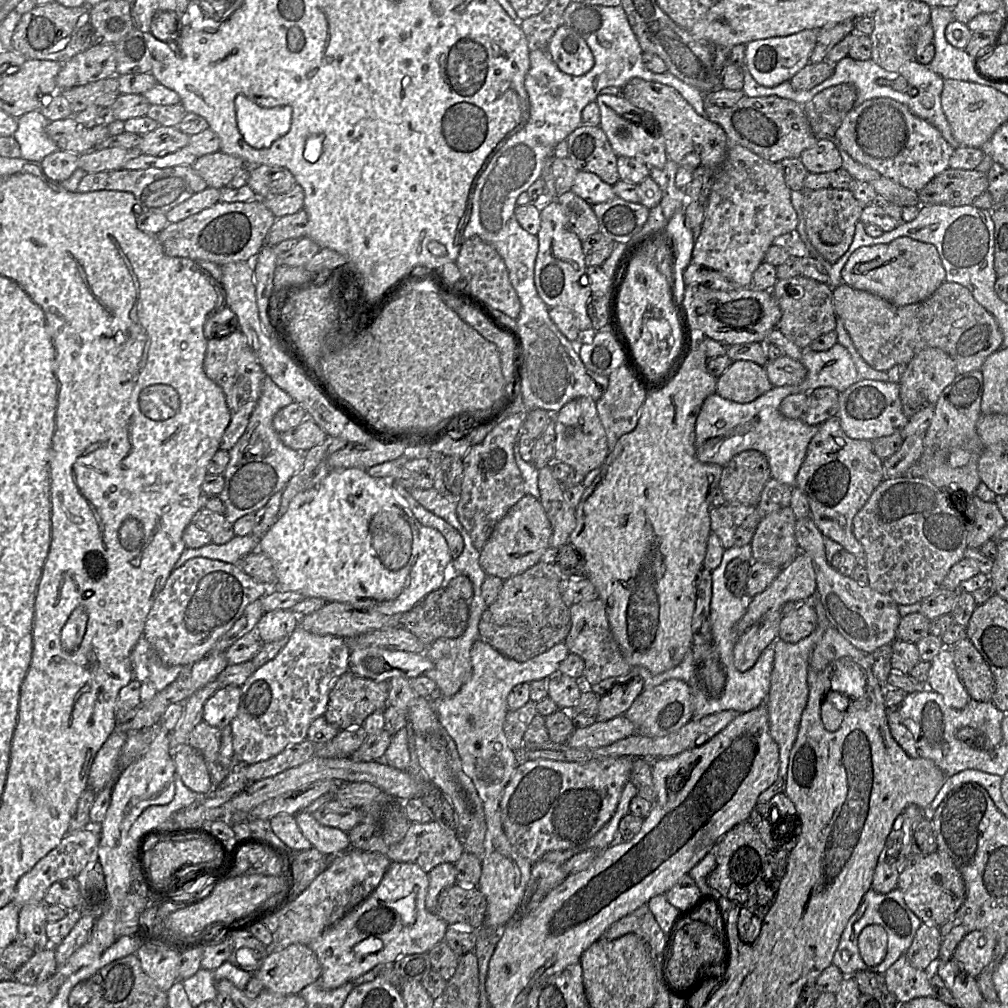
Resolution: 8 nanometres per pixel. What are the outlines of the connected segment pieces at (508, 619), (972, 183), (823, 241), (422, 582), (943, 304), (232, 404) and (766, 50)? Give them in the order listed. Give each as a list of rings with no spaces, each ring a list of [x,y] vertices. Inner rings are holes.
[[[547,557],[528,570],[504,581],[497,599],[483,612],[479,621],[480,639],[502,655],[525,662],[564,642],[571,629],[570,606],[559,590],[562,579]]]
[[[947,168],[920,191],[921,205],[970,205],[983,192],[988,190],[988,174],[979,170]]]
[[[804,189],[803,214],[806,231],[812,245],[829,262],[835,263],[849,249],[863,206],[849,189]]]
[[[361,468],[330,469],[325,478],[314,488],[298,493],[289,502],[287,511],[277,518],[260,540],[259,548],[274,564],[277,582],[274,588],[282,592],[297,592],[306,597],[324,599],[326,602],[343,602],[353,605],[362,605],[367,609],[385,615],[401,615],[409,611],[429,593],[443,587],[451,575],[453,558],[444,536],[434,528],[422,525],[413,515],[407,501],[392,489],[392,482],[384,478],[372,477]]]
[[[945,281],[928,299],[922,302],[904,306],[896,306],[875,294],[858,290],[845,283],[841,283],[839,286],[833,289],[833,304],[836,315],[842,319],[843,324],[848,331],[857,351],[872,368],[880,371],[887,372],[890,368],[897,364],[907,365],[920,351],[933,347],[939,348],[946,352],[954,360],[958,374],[964,374],[971,371],[980,370],[986,359],[1002,346],[1003,336],[994,316],[975,300],[967,287],[956,282]]]
[[[237,329],[223,338],[209,339],[204,358],[206,375],[220,386],[230,411],[230,422],[225,429],[219,449],[229,451],[243,435],[250,416],[258,402],[266,374],[250,349],[245,335]]]
[[[807,29],[785,37],[755,40],[745,45],[745,64],[755,81],[765,87],[775,87],[791,78],[809,64],[820,29]]]

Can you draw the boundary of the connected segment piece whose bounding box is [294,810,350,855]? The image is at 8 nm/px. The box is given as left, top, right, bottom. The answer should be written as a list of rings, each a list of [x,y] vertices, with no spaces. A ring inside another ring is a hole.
[[[300,811],[295,820],[312,846],[325,855],[337,855],[350,848],[348,833],[320,824],[311,813]]]

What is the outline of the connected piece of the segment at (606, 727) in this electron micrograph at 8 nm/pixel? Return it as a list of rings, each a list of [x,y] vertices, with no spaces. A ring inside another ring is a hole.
[[[621,715],[607,721],[597,721],[593,725],[575,729],[566,742],[570,748],[589,749],[611,745],[636,734],[634,724]]]

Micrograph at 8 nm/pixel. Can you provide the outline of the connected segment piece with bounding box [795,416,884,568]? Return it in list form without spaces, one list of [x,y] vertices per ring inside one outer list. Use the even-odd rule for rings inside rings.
[[[838,416],[828,419],[819,426],[818,432],[807,447],[806,457],[795,480],[795,487],[800,489],[807,497],[811,517],[823,536],[839,543],[845,551],[853,554],[857,564],[864,568],[866,566],[866,555],[862,545],[853,534],[853,518],[883,480],[883,460],[875,454],[872,441],[848,437],[841,427]]]

